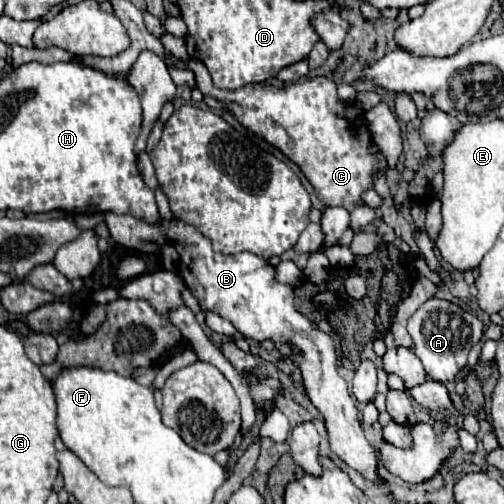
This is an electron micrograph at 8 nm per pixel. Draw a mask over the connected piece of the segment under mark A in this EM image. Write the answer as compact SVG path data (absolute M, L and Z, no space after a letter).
M429 298L409 318L407 330L413 338L413 350L419 356L419 360L423 362L427 376L437 382L451 382L465 368L471 346L481 340L483 322L477 316L465 312L463 308L459 308L447 300Z

